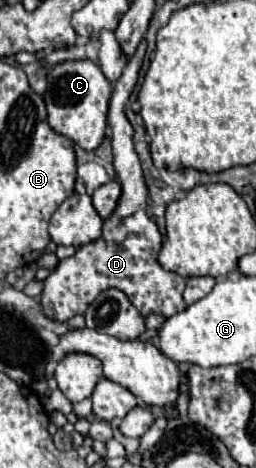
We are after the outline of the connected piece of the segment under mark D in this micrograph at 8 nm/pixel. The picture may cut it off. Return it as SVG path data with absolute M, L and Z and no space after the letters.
M141 40L137 52L133 54L121 78L117 80L109 102L109 126L111 126L111 142L113 142L113 156L115 156L113 164L123 188L117 208L105 220L101 238L81 246L75 252L75 256L61 260L53 268L53 272L43 280L39 308L47 318L55 322L67 322L75 314L85 314L87 306L107 288L117 288L125 292L143 318L147 318L149 314L161 314L163 318L169 318L187 308L183 300L185 280L175 272L163 270L157 262L157 254L163 246L163 236L157 224L147 216L147 200L149 200L147 184L143 178L137 152L133 148L133 126L125 116L125 104L137 84L145 50L147 50L147 42Z

